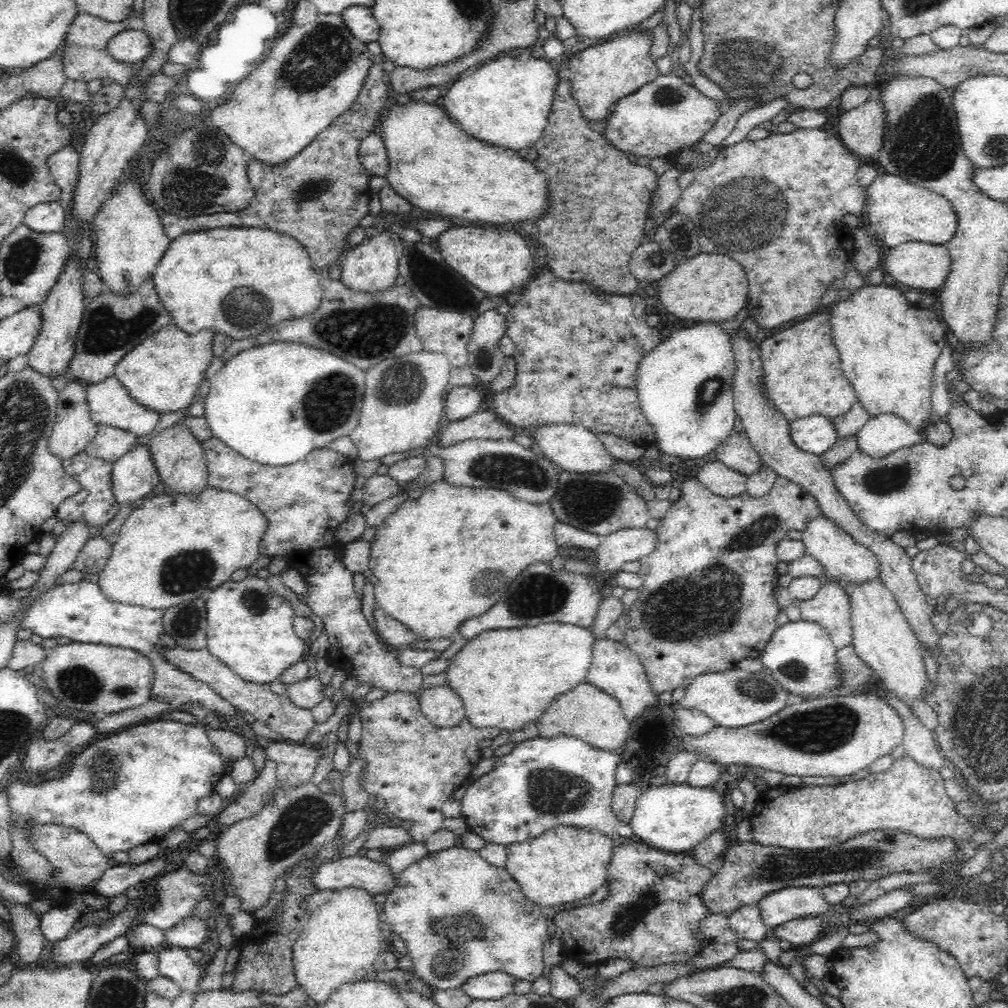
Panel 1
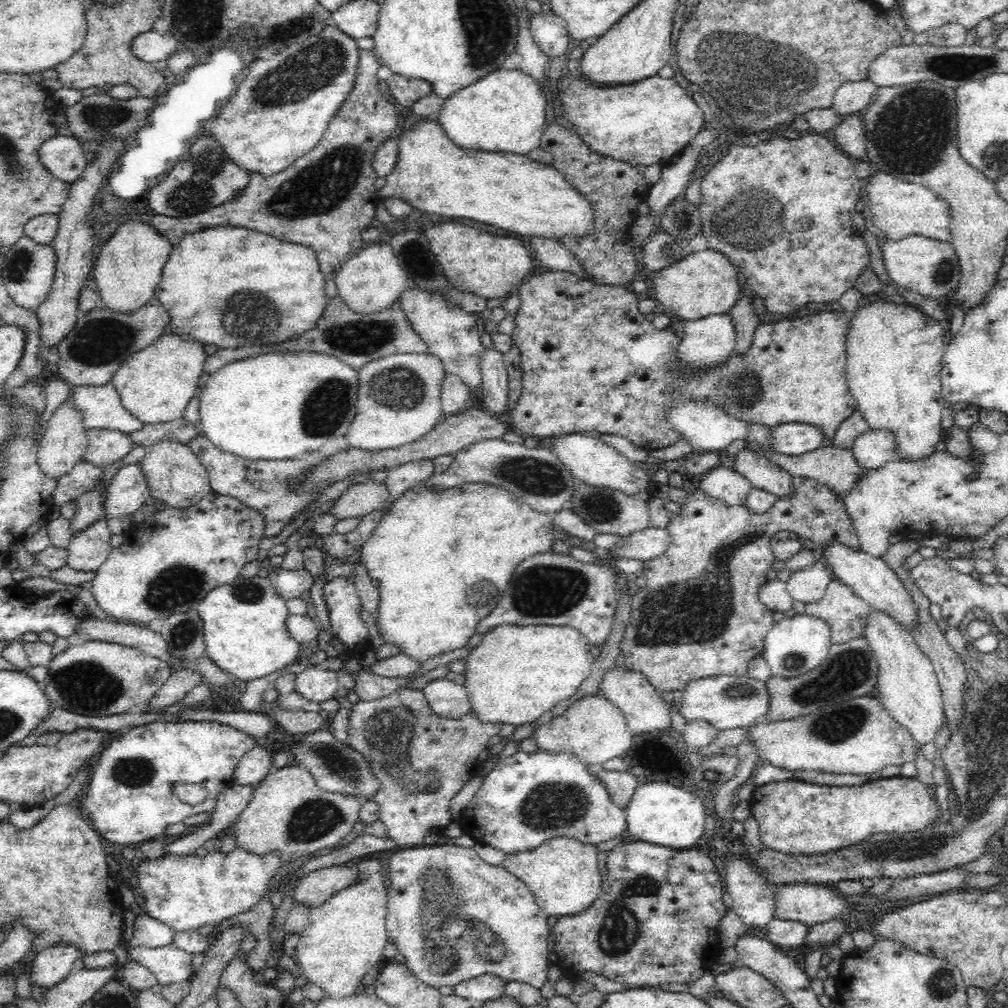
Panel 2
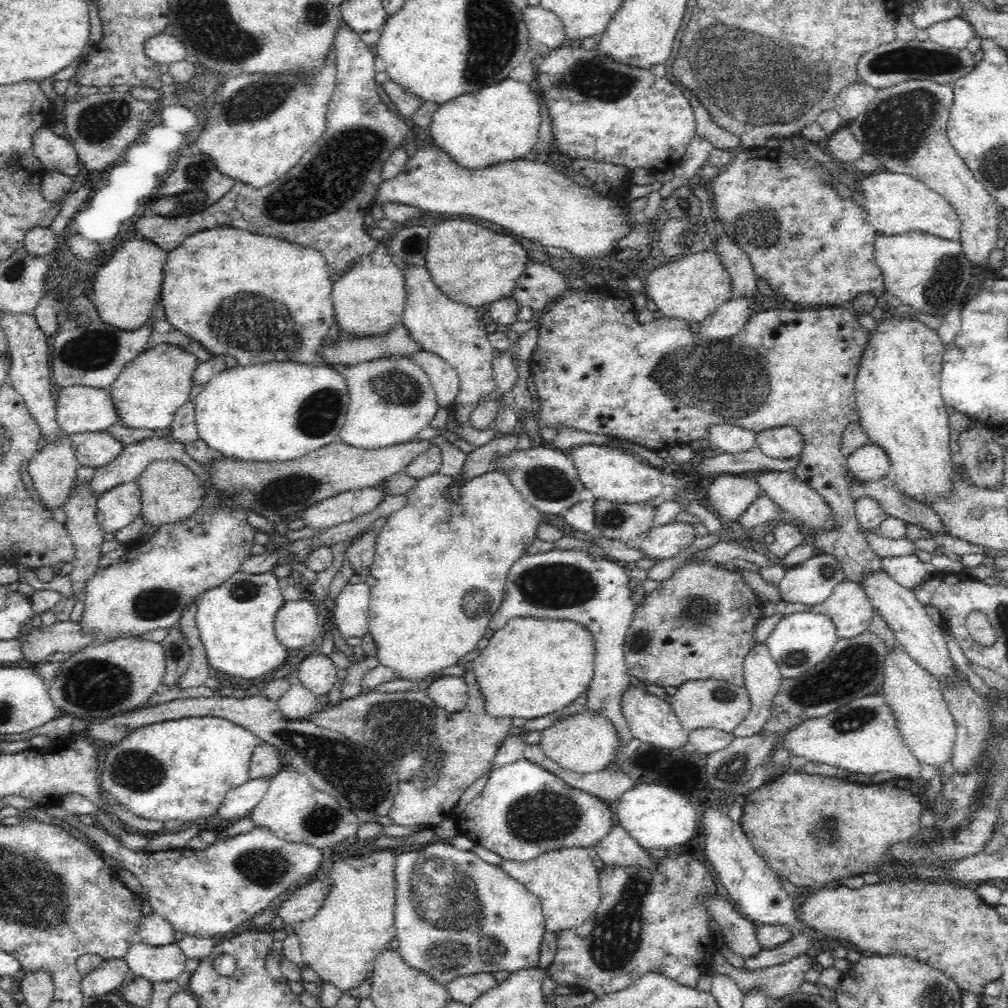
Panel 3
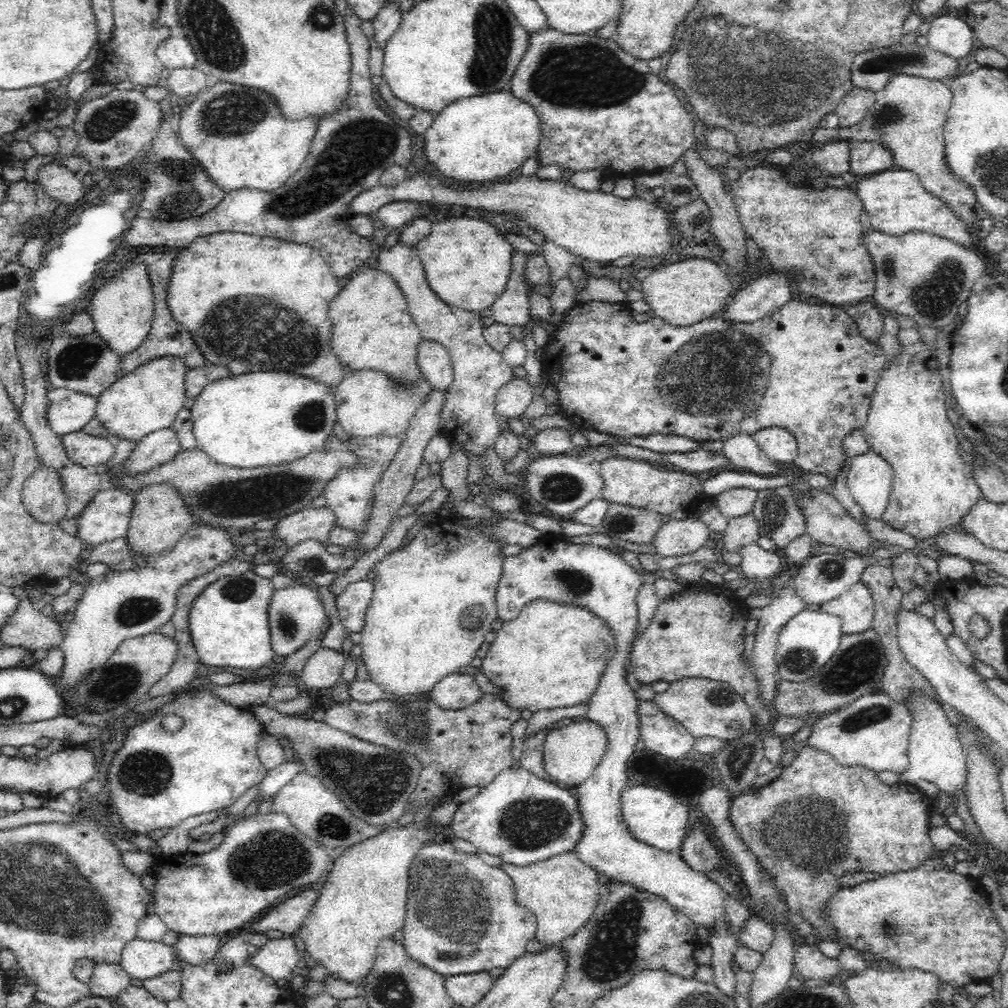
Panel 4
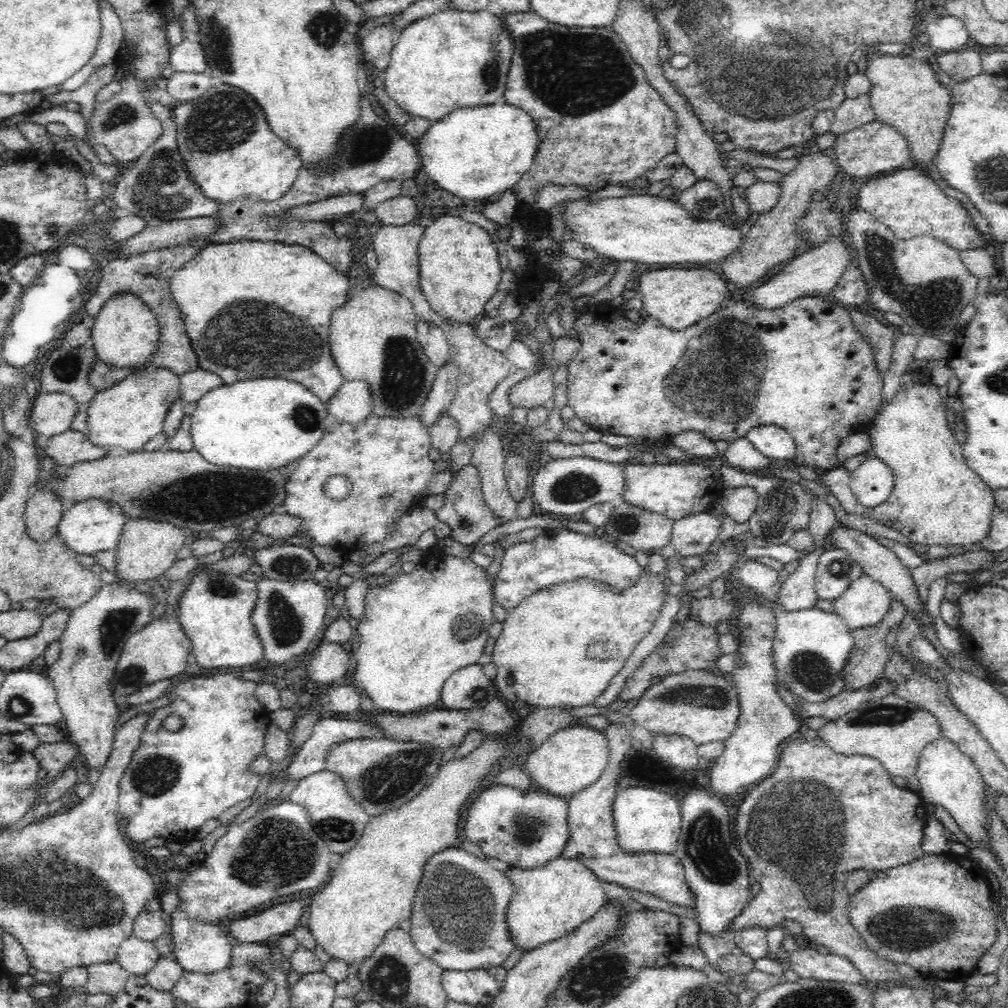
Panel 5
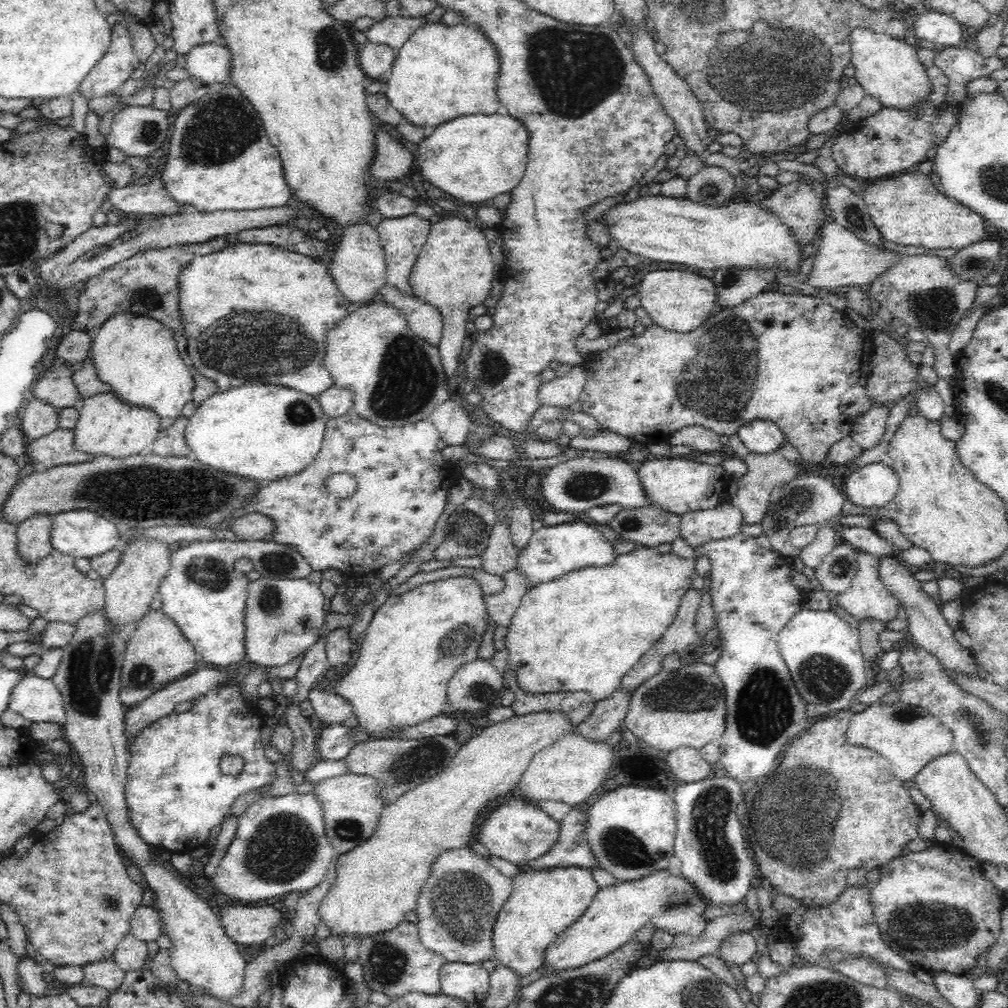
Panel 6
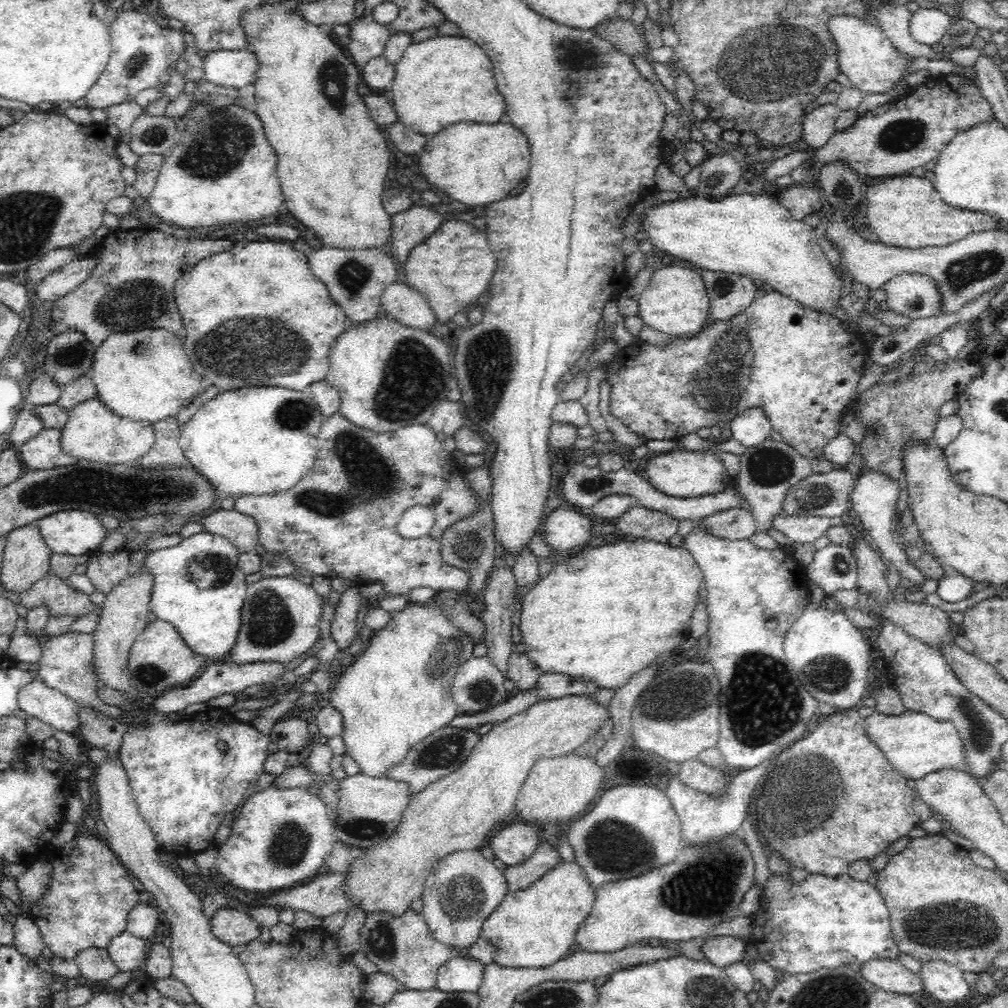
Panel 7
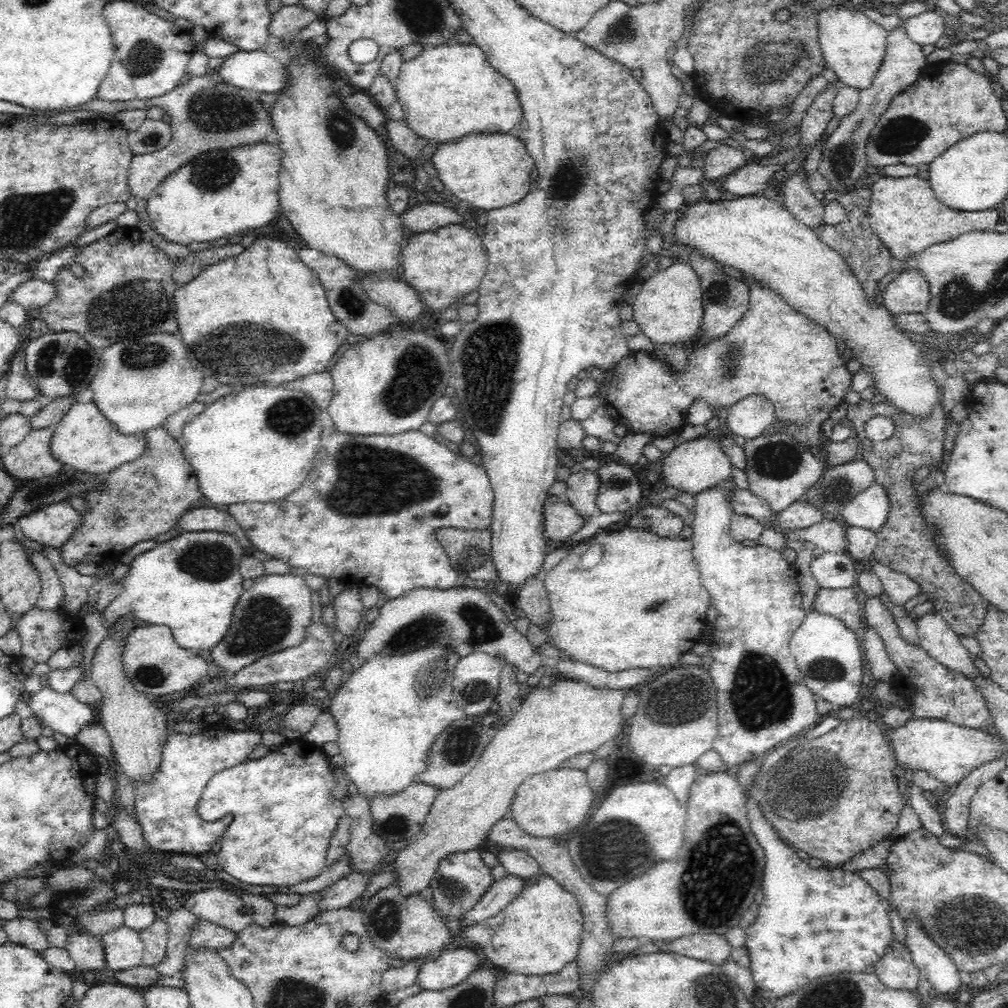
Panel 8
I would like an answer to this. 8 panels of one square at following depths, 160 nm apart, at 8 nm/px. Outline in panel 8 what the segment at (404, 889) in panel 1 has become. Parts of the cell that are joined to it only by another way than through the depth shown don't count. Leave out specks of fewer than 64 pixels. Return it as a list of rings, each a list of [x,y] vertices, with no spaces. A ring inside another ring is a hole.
[[[472,849],[466,852],[448,854],[442,858],[429,886],[432,887],[434,900],[433,909],[441,916],[462,916],[466,914],[482,894],[493,884],[492,870],[480,859],[480,850]]]

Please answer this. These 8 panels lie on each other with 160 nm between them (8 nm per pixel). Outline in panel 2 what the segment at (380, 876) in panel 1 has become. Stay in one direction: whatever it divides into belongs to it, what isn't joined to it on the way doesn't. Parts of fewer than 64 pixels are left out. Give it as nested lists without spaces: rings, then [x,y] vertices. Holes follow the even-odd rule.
[[[351,864],[316,870],[295,884],[291,891],[292,904],[308,905],[312,910],[358,880],[358,871],[353,870]]]

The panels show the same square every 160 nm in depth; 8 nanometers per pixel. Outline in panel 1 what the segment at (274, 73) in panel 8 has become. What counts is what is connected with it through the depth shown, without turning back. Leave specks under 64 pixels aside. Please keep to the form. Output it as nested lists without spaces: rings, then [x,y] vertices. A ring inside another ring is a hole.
[[[128,29],[114,35],[108,44],[111,57],[118,62],[140,62],[154,53],[151,38],[144,29]]]

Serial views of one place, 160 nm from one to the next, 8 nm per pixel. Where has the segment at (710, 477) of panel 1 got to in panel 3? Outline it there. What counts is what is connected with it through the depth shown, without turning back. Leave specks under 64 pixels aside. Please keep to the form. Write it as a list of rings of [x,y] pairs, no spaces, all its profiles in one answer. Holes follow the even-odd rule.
[[[718,475],[710,483],[705,502],[717,515],[735,522],[762,495],[757,482],[735,475]]]

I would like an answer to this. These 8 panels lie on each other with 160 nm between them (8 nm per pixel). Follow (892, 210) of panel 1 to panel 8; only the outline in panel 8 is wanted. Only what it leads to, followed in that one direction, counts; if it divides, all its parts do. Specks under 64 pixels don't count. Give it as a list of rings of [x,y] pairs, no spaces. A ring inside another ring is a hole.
[[[917,175],[899,178],[883,177],[870,186],[870,189],[868,221],[871,230],[878,235],[890,255],[902,263],[909,258],[916,258],[930,246],[950,242],[961,234],[972,231],[994,231],[996,224],[1002,221],[1000,208],[965,213],[942,204],[934,196],[930,183]]]

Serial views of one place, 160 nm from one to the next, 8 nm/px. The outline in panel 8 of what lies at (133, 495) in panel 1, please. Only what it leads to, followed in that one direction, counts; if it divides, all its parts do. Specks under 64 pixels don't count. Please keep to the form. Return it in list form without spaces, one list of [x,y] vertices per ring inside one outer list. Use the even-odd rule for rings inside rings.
[[[54,502],[40,510],[24,514],[17,522],[25,537],[40,545],[60,548],[78,530],[81,514],[70,503]]]

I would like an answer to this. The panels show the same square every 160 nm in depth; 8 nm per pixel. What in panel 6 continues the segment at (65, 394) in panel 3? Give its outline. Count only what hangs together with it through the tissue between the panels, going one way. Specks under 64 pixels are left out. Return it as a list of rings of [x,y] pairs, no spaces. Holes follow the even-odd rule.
[[[28,397],[20,415],[20,431],[27,445],[58,429],[58,409],[40,400]]]

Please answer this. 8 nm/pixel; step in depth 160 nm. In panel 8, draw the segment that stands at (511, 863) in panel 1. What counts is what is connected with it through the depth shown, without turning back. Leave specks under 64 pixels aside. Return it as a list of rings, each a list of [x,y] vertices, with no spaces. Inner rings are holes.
[[[544,874],[522,888],[520,894],[497,915],[452,936],[447,948],[456,948],[465,941],[474,942],[483,959],[502,973],[547,975],[557,973],[576,960],[581,934],[582,914],[574,894]]]

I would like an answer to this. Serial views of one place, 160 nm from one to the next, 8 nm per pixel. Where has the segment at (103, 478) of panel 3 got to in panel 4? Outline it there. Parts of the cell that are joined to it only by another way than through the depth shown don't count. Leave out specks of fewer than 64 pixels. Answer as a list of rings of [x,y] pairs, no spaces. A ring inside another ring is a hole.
[[[172,426],[143,436],[130,458],[123,464],[131,474],[142,473],[169,462],[180,453],[180,441]]]

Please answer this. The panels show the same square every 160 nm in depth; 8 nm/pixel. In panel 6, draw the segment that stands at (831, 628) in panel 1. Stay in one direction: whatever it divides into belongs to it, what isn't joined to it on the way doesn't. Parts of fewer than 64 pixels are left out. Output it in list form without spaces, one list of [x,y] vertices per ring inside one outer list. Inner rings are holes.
[[[859,551],[856,576],[850,588],[836,598],[837,604],[857,620],[873,618],[887,623],[900,614],[898,599],[879,580],[879,560]]]

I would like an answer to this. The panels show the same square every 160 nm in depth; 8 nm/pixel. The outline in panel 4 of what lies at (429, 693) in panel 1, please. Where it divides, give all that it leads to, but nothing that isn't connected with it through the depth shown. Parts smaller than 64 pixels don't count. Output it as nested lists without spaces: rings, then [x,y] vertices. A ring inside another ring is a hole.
[[[458,672],[442,678],[430,692],[430,698],[440,708],[462,710],[480,702],[484,692],[472,675]]]

